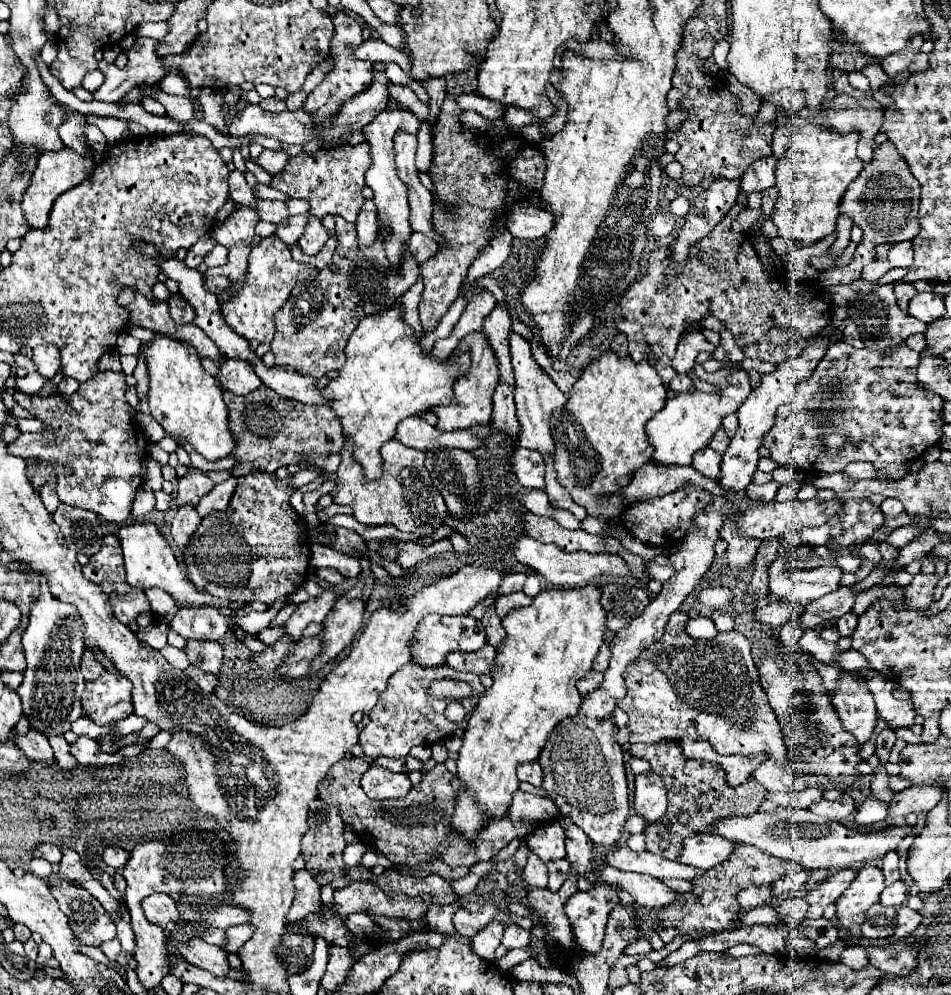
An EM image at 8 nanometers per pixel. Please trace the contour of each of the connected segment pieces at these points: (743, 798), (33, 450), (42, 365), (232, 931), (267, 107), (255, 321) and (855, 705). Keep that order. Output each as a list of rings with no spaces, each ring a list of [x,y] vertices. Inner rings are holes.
[[[639,743],[631,745],[631,755],[645,757],[655,769],[657,775],[663,777],[669,797],[669,807],[659,823],[649,823],[645,829],[645,849],[649,853],[661,855],[665,859],[677,859],[681,851],[681,841],[695,833],[705,833],[713,823],[731,815],[751,815],[759,809],[765,799],[765,787],[759,785],[739,785],[731,787],[723,777],[715,777],[715,769],[709,773],[701,773],[701,761],[683,759],[681,743]]]
[[[103,371],[95,375],[95,379],[85,381],[73,395],[55,393],[49,397],[29,397],[25,393],[13,393],[15,401],[45,425],[43,433],[21,433],[7,449],[25,461],[33,457],[39,459],[45,469],[55,469],[39,471],[39,475],[31,479],[37,493],[49,477],[55,477],[59,501],[91,509],[109,523],[119,525],[127,521],[135,493],[143,485],[141,463],[147,459],[147,439],[137,427],[133,409],[125,399],[127,389],[123,371]],[[65,467],[71,467],[71,473],[67,473]]]
[[[39,345],[33,349],[33,361],[39,369],[39,373],[47,379],[53,379],[55,373],[59,371],[61,359],[59,359],[59,349],[55,345]]]
[[[235,925],[235,927],[229,927],[225,933],[227,933],[227,939],[225,939],[225,945],[223,949],[229,951],[229,953],[237,953],[239,947],[251,937],[251,927],[247,925]]]
[[[275,97],[263,99],[259,105],[263,107],[263,111],[271,111],[271,113],[281,113],[281,111],[287,109],[287,107],[285,107],[285,101],[279,101],[279,99],[275,99]]]
[[[275,235],[263,239],[251,249],[249,267],[247,267],[243,287],[237,291],[237,295],[233,295],[232,299],[225,301],[221,305],[227,325],[237,335],[241,335],[241,337],[245,337],[249,341],[257,339],[259,343],[271,343],[271,339],[275,335],[275,311],[279,307],[283,307],[283,303],[291,295],[291,289],[299,281],[315,279],[317,273],[319,271],[315,267],[307,267],[303,263],[297,263],[291,257],[289,247],[277,239]]]
[[[849,673],[841,675],[839,691],[831,695],[831,703],[843,729],[849,731],[859,745],[867,743],[877,725],[877,709],[873,695],[867,689],[867,681]]]

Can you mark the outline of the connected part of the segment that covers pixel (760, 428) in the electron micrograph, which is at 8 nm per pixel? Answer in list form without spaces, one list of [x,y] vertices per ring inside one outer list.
[[[827,325],[823,327],[823,331],[817,335],[817,339],[797,357],[783,361],[781,365],[777,365],[777,369],[769,375],[761,377],[761,385],[757,389],[751,391],[751,395],[747,397],[747,401],[739,407],[737,415],[739,415],[739,429],[735,433],[735,437],[731,439],[729,449],[723,453],[723,463],[721,463],[721,483],[725,489],[729,491],[743,491],[749,483],[751,483],[751,475],[757,471],[757,461],[759,461],[759,447],[761,447],[761,439],[763,435],[775,425],[775,415],[777,409],[785,403],[791,401],[797,385],[801,381],[805,381],[817,367],[817,363],[823,359],[827,347],[829,347],[829,339],[837,333],[837,325]]]

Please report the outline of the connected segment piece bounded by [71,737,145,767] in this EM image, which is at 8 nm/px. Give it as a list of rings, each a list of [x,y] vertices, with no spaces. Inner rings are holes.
[[[79,737],[77,743],[71,745],[71,755],[75,759],[79,759],[81,765],[89,765],[89,767],[109,767],[115,763],[123,763],[123,759],[139,755],[145,747],[137,747],[137,745],[129,745],[119,749],[117,755],[107,755],[105,751],[99,751],[99,743],[95,739],[89,737]]]

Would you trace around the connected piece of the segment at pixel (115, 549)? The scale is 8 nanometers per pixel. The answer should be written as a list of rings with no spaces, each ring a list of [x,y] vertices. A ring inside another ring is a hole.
[[[105,535],[103,537],[101,549],[95,555],[89,557],[87,565],[83,565],[83,575],[89,581],[97,583],[107,593],[109,603],[111,603],[117,619],[121,623],[125,623],[125,625],[131,625],[141,611],[149,611],[151,609],[145,593],[141,589],[135,589],[135,587],[127,585],[127,581],[125,581],[125,565],[123,565],[123,555],[121,555],[121,543],[119,543],[119,539],[115,535]]]

